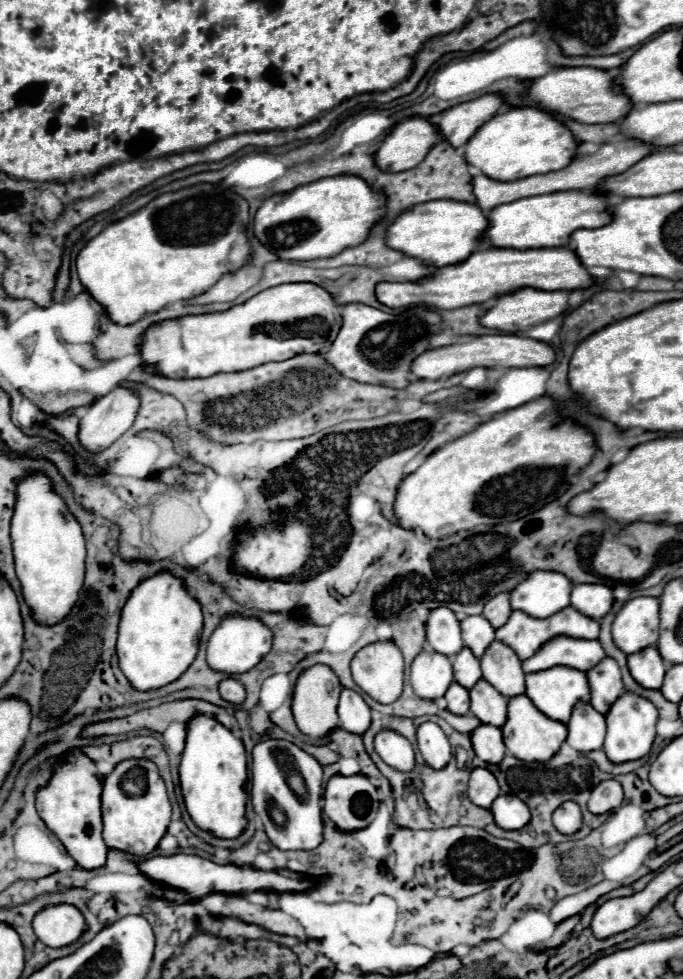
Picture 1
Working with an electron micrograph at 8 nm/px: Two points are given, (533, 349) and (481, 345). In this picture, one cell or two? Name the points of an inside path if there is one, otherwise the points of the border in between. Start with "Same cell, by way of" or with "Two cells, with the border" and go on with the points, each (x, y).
Same cell, by way of (507, 351)

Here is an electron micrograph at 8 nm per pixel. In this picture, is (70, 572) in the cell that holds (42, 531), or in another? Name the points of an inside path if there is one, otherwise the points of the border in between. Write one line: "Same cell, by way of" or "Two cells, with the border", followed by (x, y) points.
Same cell, by way of (53, 554)

